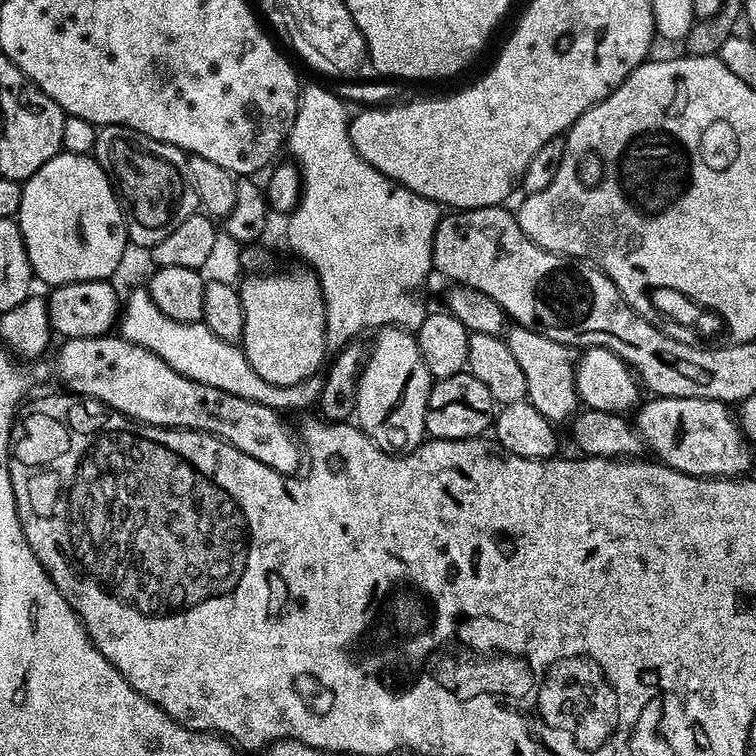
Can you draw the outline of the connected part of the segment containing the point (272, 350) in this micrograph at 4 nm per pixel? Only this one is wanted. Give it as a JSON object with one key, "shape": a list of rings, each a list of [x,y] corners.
{"shape":[[[300,268],[294,269],[293,272],[264,270],[259,274],[248,274],[248,277],[238,284],[244,315],[244,357],[250,362],[250,366],[254,366],[255,372],[266,378],[266,382],[278,386],[290,386],[317,375],[325,363],[328,323],[324,320],[324,295],[320,289],[320,279],[315,272]]]}

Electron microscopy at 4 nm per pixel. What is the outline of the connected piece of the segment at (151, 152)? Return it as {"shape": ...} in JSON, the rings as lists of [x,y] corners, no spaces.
{"shape":[[[121,124],[103,125],[96,133],[94,158],[108,174],[124,210],[128,238],[144,250],[151,250],[170,230],[197,215],[198,201],[188,177],[188,156],[173,144],[163,144]]]}

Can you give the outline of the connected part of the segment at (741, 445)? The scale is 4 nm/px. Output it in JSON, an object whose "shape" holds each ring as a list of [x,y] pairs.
{"shape":[[[652,396],[635,409],[634,427],[640,433],[647,451],[667,468],[691,476],[715,476],[717,478],[740,478],[752,468],[753,445],[749,444],[740,429],[740,421],[729,405],[721,400],[706,398],[674,398],[673,396]]]}

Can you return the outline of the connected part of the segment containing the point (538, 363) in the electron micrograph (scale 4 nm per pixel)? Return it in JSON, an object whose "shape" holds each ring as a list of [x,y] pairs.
{"shape":[[[512,326],[507,329],[506,339],[510,354],[518,362],[522,374],[526,374],[527,401],[553,425],[560,426],[563,420],[571,421],[578,412],[576,395],[576,361],[573,349],[566,344],[559,344],[529,328]]]}

